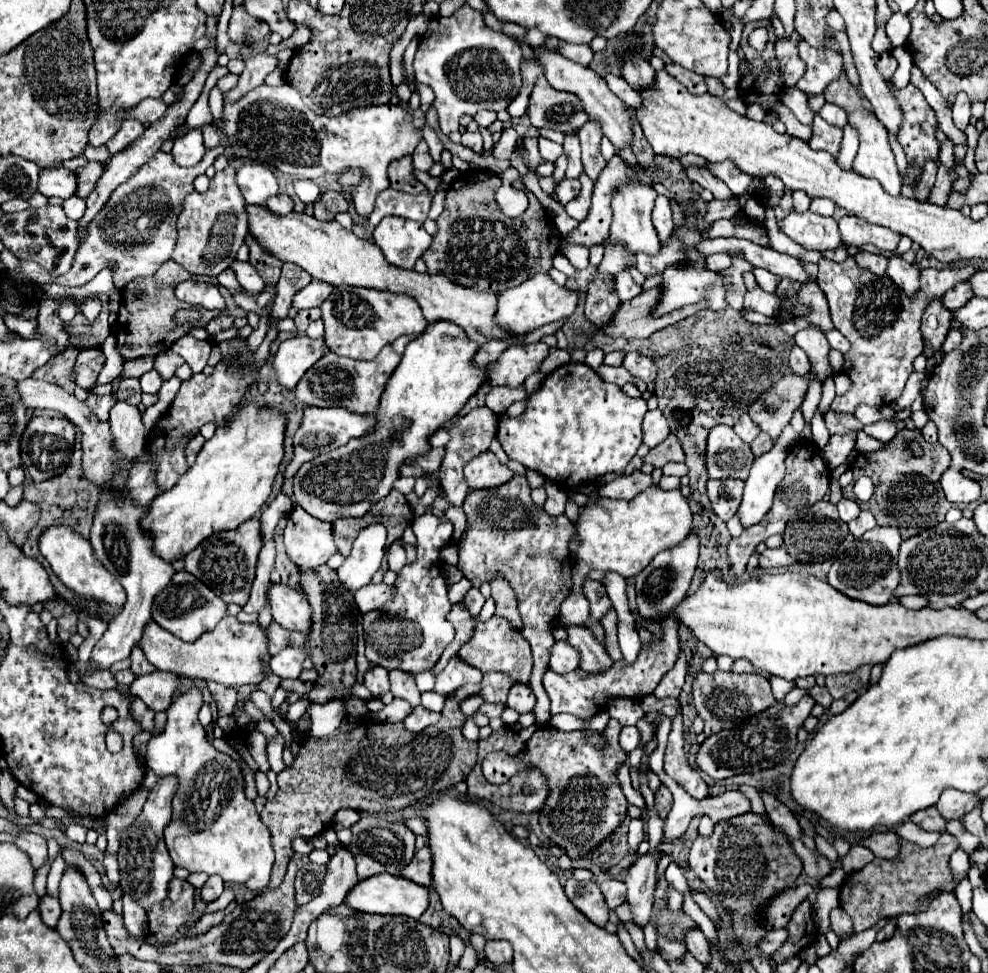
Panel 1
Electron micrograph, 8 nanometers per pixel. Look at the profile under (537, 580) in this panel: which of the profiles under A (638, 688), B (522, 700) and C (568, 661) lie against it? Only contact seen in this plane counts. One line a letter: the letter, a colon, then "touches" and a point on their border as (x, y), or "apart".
A: touches (546, 692)
B: touches (534, 697)
C: touches (548, 655)

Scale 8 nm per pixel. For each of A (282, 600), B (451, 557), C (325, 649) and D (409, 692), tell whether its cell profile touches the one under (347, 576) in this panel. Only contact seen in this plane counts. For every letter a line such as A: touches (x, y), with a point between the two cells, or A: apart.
A: apart
B: apart
C: touches (343, 583)
D: apart

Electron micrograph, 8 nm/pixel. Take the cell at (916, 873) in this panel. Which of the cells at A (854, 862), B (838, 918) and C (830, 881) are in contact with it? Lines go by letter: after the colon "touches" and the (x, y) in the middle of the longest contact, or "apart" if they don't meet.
A: touches (861, 867)
B: touches (849, 916)
C: touches (843, 881)

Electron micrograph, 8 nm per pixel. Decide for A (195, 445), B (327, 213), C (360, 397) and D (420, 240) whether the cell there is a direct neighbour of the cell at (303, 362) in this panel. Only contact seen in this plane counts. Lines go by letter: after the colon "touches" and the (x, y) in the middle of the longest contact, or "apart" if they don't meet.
A: apart
B: apart
C: touches (308, 368)
D: apart

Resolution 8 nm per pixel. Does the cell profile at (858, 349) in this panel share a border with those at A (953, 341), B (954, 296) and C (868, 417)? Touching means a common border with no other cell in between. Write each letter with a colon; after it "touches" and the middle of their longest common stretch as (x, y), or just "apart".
A: apart
B: touches (952, 287)
C: touches (868, 405)

